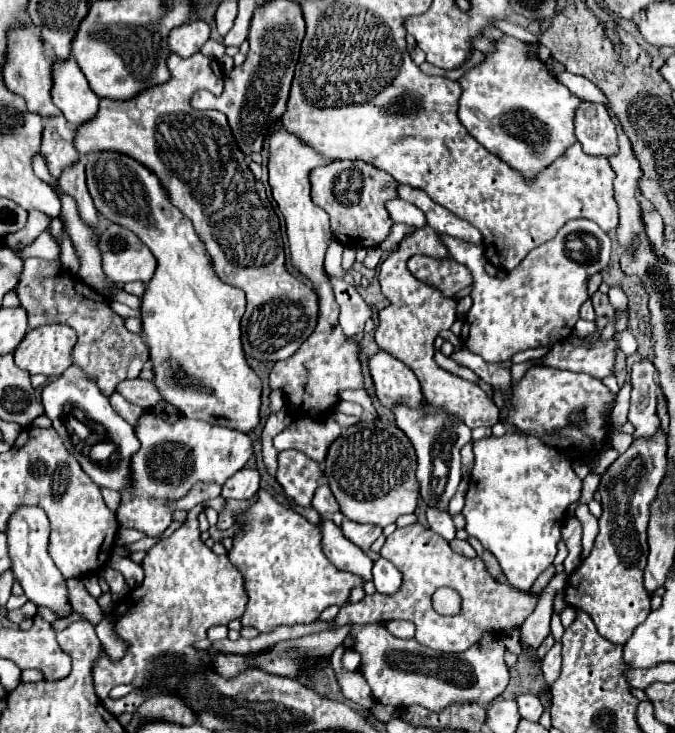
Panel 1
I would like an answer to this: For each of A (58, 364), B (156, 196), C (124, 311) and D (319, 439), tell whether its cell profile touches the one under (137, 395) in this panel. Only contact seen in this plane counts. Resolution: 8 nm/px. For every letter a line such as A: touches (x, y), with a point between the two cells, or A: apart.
A: apart
B: touches (158, 389)
C: apart
D: apart

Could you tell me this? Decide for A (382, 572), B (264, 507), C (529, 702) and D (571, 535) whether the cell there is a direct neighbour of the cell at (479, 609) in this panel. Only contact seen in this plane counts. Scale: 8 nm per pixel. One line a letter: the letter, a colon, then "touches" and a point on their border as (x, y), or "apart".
A: touches (398, 570)
B: touches (289, 625)
C: apart
D: apart

